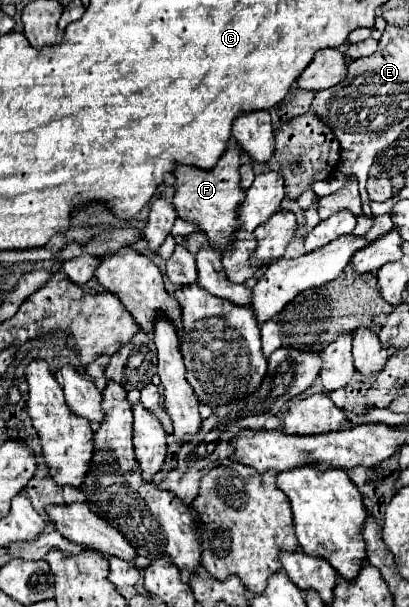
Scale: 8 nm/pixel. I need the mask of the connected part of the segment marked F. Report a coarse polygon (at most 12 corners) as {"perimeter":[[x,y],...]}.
{"perimeter":[[232,140],[212,170],[174,166],[178,216],[232,242],[244,200]]}

